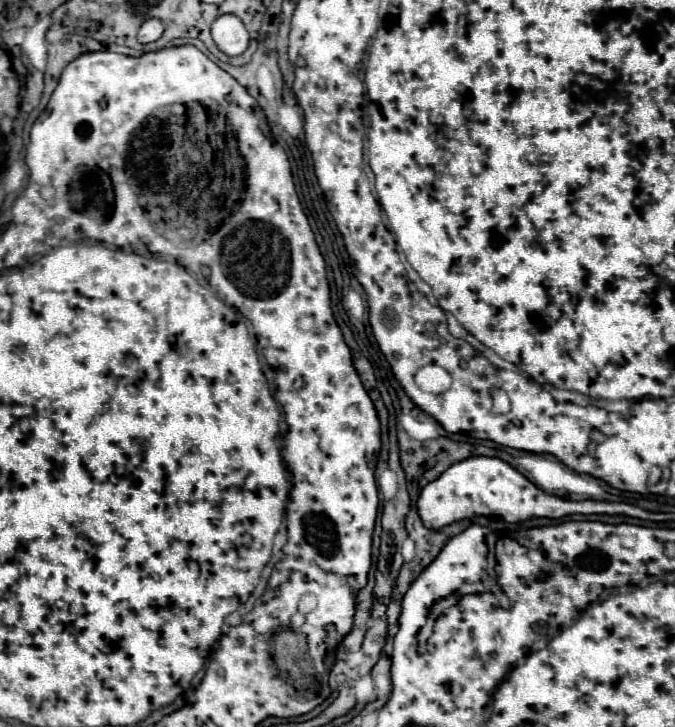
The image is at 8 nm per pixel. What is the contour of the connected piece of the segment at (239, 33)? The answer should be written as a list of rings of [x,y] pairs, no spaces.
[[[220,15],[214,23],[212,23],[212,39],[216,41],[218,49],[230,57],[240,55],[246,51],[248,47],[248,31],[244,27],[244,23],[240,21],[240,17],[236,15]]]

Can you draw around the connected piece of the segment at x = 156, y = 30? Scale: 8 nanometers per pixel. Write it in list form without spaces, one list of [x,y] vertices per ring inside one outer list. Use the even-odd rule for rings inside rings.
[[[148,19],[148,21],[144,21],[144,25],[138,31],[138,41],[140,43],[152,43],[152,41],[160,39],[162,31],[164,31],[164,25],[160,19]]]

